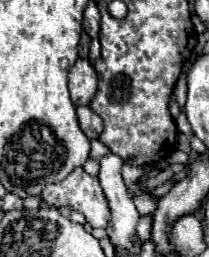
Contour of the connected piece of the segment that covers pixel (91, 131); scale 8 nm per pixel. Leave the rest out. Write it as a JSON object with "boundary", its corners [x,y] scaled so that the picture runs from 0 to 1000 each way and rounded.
{"boundary":[[[383,409],[364,416],[364,440],[373,440],[373,471],[383,471],[383,494],[392,510],[411,518],[421,541],[469,541],[469,525],[488,518],[488,471],[478,455],[421,416],[421,409]]]}

